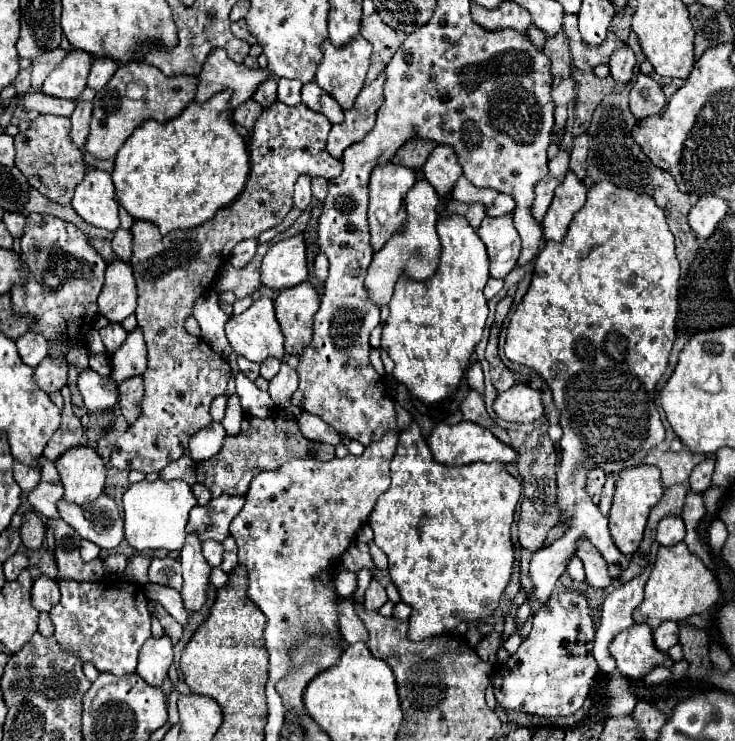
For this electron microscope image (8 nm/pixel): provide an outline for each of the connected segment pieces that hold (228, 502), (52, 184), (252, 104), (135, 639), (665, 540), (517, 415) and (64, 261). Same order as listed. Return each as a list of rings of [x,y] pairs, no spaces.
[[[223,494],[219,498],[211,498],[205,506],[195,506],[189,514],[187,532],[199,532],[201,542],[205,540],[225,540],[229,534],[231,520],[239,514],[243,508],[245,498],[243,496],[231,496]]]
[[[37,116],[27,132],[15,136],[15,166],[25,174],[35,190],[55,204],[71,204],[75,186],[85,178],[83,152],[71,142],[71,122],[65,116]]]
[[[249,98],[247,102],[243,102],[243,104],[239,104],[237,108],[235,108],[235,122],[239,124],[239,126],[243,126],[243,128],[253,128],[253,124],[255,124],[255,120],[261,116],[261,112],[263,112],[263,106],[259,106],[259,102],[255,102],[253,98]]]
[[[109,578],[95,582],[59,580],[61,602],[49,614],[55,624],[55,640],[63,648],[77,652],[83,662],[93,662],[99,672],[125,676],[135,672],[139,648],[151,638],[151,614],[143,586],[125,578],[117,584],[113,586]]]
[[[667,516],[657,526],[657,542],[661,546],[675,546],[685,538],[685,524],[681,518]]]
[[[515,384],[507,392],[497,396],[493,410],[501,420],[507,422],[517,424],[537,422],[543,416],[541,392],[529,388],[527,384]]]
[[[29,214],[25,230],[21,236],[21,258],[29,266],[31,274],[23,288],[11,290],[11,304],[17,314],[33,314],[33,332],[43,334],[49,344],[59,340],[63,344],[63,360],[53,362],[45,358],[35,368],[35,382],[43,392],[51,394],[67,382],[67,362],[65,354],[71,344],[83,344],[85,334],[89,334],[91,324],[97,316],[97,296],[103,286],[103,274],[107,262],[91,248],[85,234],[71,222],[47,214]]]

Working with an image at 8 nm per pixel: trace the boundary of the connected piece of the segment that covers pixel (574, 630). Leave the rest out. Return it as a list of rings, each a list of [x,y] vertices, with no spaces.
[[[577,590],[553,594],[551,600],[535,612],[529,638],[509,658],[505,668],[495,670],[493,690],[497,706],[537,716],[569,716],[577,712],[599,674],[591,652],[593,640],[593,618],[585,594]]]

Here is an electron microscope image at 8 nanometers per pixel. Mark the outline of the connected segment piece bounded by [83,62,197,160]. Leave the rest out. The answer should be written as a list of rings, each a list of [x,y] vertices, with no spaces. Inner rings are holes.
[[[129,62],[119,66],[113,78],[97,92],[93,100],[91,132],[83,148],[95,158],[101,160],[113,158],[117,150],[123,146],[123,142],[143,120],[153,118],[157,122],[165,122],[177,116],[193,100],[195,84],[197,84],[195,76],[167,78],[161,70],[145,62]]]

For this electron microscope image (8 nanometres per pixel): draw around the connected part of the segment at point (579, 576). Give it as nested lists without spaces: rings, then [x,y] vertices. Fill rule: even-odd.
[[[573,556],[573,558],[569,560],[569,564],[567,564],[567,574],[569,574],[575,582],[583,582],[583,580],[585,580],[583,562],[581,562],[577,556]]]

